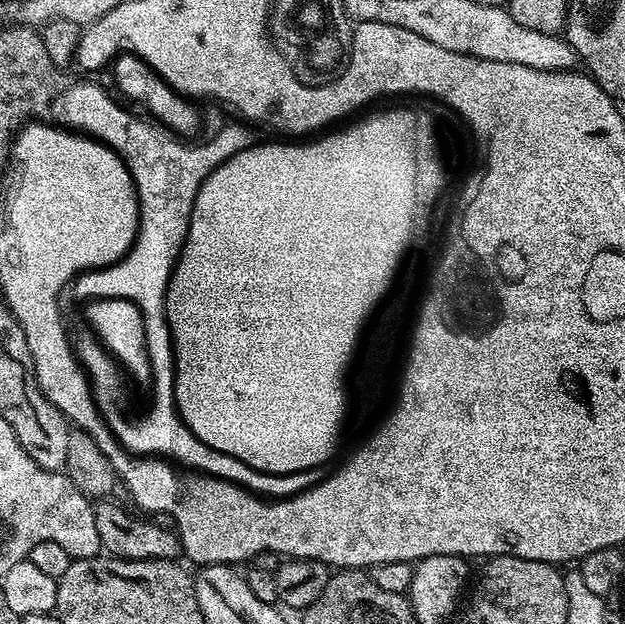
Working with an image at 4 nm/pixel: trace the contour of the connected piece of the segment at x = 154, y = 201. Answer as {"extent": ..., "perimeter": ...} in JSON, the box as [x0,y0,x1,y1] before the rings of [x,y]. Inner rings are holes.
{"extent":[48,80,321,494],"perimeter":[[[90,80],[70,84],[67,88],[59,87],[48,112],[49,115],[54,115],[52,120],[55,125],[89,136],[91,140],[98,140],[111,148],[126,164],[131,178],[134,179],[134,189],[138,192],[138,234],[129,252],[138,252],[136,260],[140,262],[142,278],[148,278],[146,292],[142,294],[142,306],[146,312],[148,340],[154,360],[154,364],[150,364],[152,382],[146,382],[146,386],[142,388],[144,402],[152,412],[142,422],[128,424],[116,418],[116,412],[122,406],[122,402],[114,402],[122,398],[120,376],[116,374],[116,368],[110,364],[110,360],[106,360],[106,356],[90,340],[90,334],[86,330],[72,330],[72,347],[76,359],[89,379],[94,402],[112,434],[131,454],[169,458],[179,465],[187,464],[190,467],[187,469],[195,473],[227,480],[230,484],[237,484],[255,494],[261,488],[266,488],[266,492],[294,492],[294,488],[306,488],[306,484],[310,484],[310,480],[317,480],[321,472],[304,472],[302,476],[262,476],[260,470],[240,462],[240,458],[232,458],[232,454],[212,450],[212,446],[200,442],[200,438],[196,438],[196,434],[192,434],[189,426],[182,421],[174,403],[174,350],[170,328],[166,324],[166,286],[170,282],[171,272],[174,271],[174,262],[186,241],[190,215],[200,186],[221,164],[236,155],[239,147],[254,137],[253,127],[246,122],[226,124],[211,140],[206,140],[203,144],[181,144],[183,141],[166,125],[150,118],[145,120],[144,117],[121,108],[100,85],[93,84]]]}

